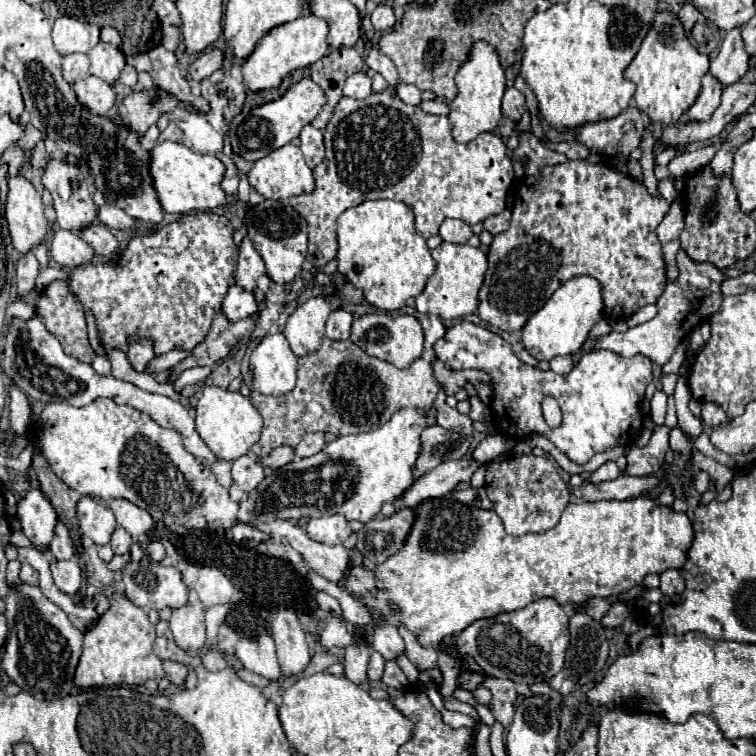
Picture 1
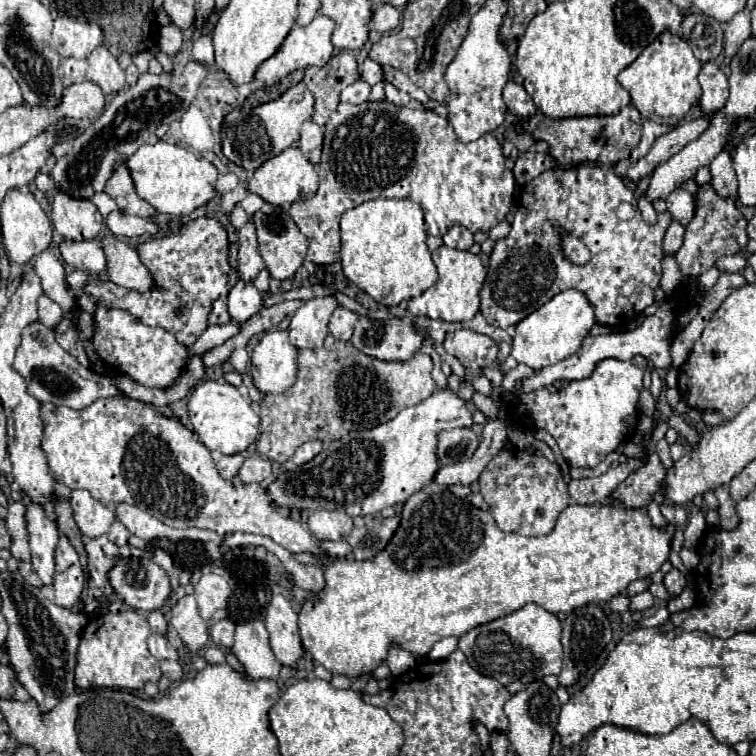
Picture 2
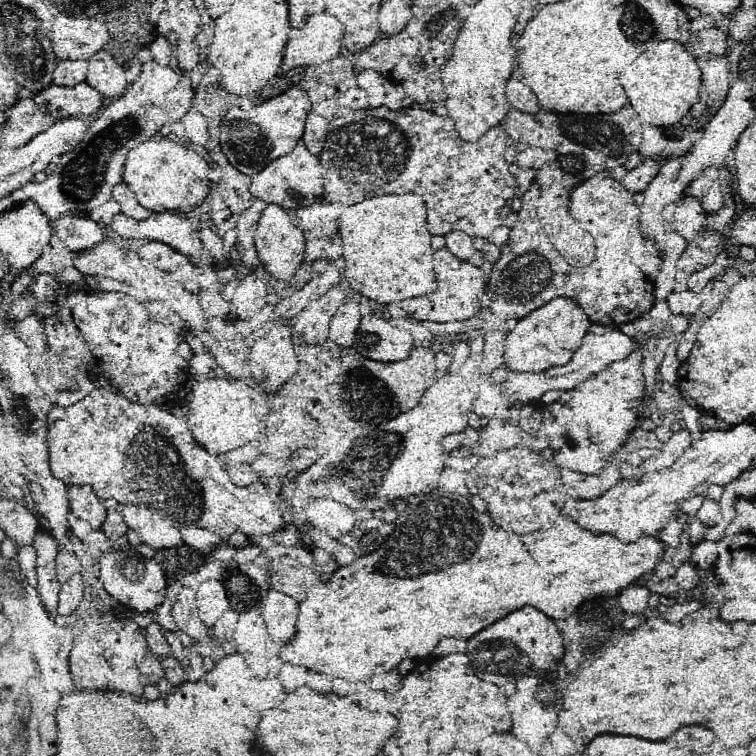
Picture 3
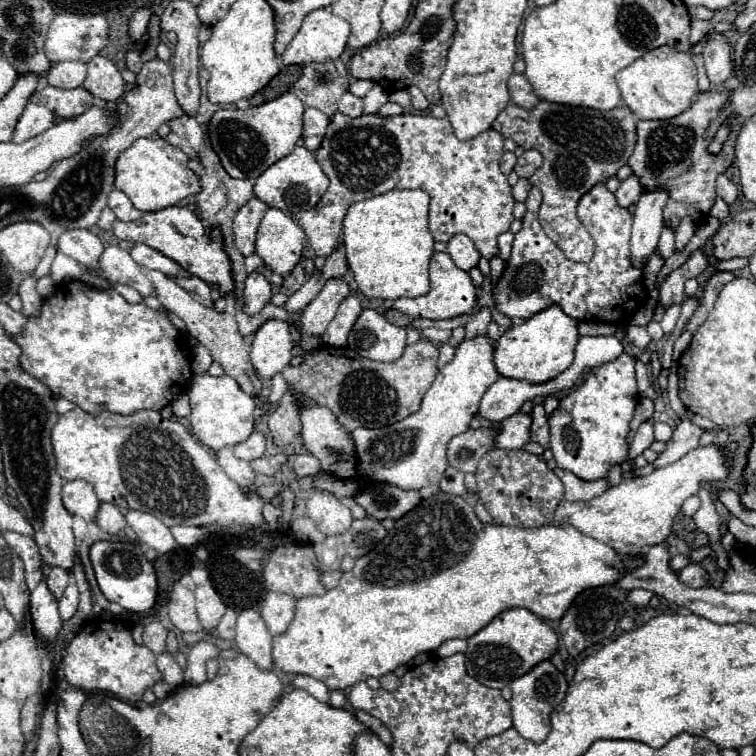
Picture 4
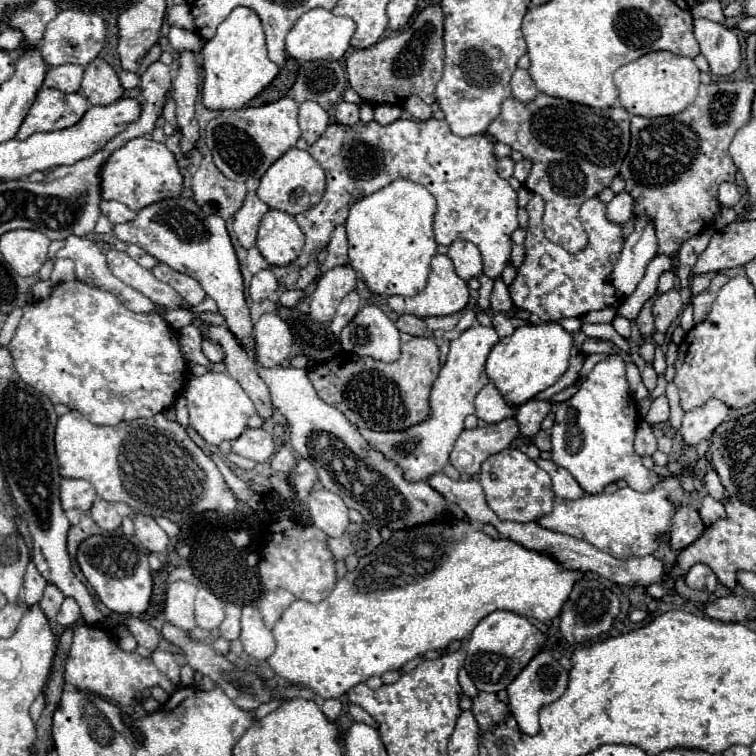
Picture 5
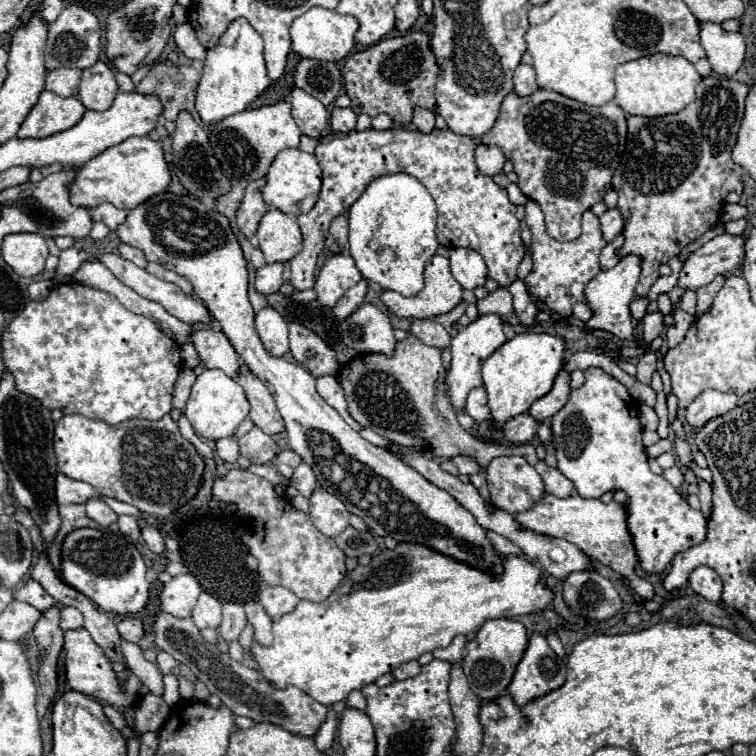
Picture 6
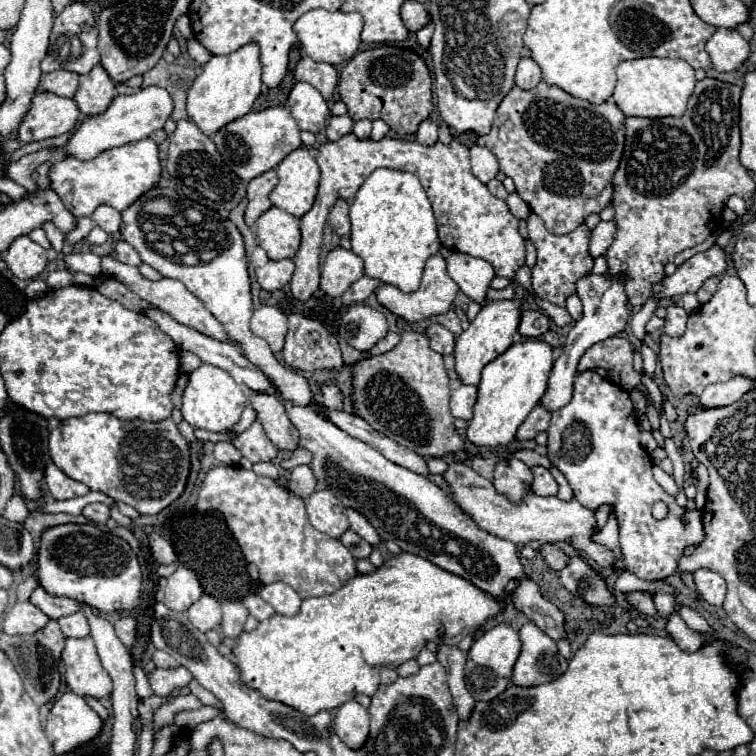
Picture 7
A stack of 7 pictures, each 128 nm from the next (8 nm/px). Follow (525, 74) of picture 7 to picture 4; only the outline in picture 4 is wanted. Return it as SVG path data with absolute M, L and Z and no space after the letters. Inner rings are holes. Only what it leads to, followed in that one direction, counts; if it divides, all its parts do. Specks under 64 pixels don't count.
M512 74L508 80L508 90L512 96L512 102L522 108L534 108L538 104L538 96L534 94L534 88L526 80L524 74Z

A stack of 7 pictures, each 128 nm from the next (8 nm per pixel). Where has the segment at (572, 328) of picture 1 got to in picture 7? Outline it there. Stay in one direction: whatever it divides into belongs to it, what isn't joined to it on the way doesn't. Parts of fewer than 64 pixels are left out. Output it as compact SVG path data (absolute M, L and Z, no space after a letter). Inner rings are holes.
M538 340L512 344L504 354L486 364L482 370L482 380L478 384L474 416L466 428L466 440L480 448L498 448L514 442L516 428L526 420L528 412L532 412L532 408L546 392L552 364L552 348L546 342Z

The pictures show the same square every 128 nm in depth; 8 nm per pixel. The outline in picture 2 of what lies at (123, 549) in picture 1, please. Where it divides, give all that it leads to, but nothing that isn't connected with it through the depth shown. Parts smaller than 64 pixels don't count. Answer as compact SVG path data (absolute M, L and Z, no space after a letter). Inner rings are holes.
M116 520L116 522L112 524L110 532L108 532L108 540L116 542L118 546L124 546L124 544L128 542L128 538L130 538L130 532L124 528L124 524L120 524L120 522Z

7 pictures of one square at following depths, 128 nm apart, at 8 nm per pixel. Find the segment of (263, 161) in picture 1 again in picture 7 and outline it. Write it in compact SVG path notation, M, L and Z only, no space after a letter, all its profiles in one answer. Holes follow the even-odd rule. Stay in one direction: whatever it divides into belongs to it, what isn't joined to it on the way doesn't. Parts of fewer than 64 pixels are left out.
M296 148L276 168L278 186L270 192L270 202L288 214L304 216L316 198L320 168L308 148Z

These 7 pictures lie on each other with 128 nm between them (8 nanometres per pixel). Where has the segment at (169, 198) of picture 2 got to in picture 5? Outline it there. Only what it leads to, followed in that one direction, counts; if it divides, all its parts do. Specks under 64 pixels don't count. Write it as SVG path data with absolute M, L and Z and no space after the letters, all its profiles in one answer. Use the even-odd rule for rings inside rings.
M146 136L126 142L122 148L114 150L100 170L100 192L104 200L120 200L134 212L154 204L162 198L172 198L182 192L182 174L178 172L174 154L160 142Z

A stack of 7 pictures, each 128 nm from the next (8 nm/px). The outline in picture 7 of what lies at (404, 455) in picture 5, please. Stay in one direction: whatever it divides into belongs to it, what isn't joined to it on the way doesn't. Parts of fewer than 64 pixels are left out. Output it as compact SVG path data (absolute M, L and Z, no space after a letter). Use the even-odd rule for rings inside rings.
M516 298L514 300L488 300L482 306L482 310L478 312L478 316L470 322L468 330L464 330L456 338L456 350L454 350L456 372L464 384L478 384L482 368L488 362L492 362L494 358L498 358L500 354L504 354L514 344L512 336L518 332L522 308L524 308L522 298L518 298L518 300Z

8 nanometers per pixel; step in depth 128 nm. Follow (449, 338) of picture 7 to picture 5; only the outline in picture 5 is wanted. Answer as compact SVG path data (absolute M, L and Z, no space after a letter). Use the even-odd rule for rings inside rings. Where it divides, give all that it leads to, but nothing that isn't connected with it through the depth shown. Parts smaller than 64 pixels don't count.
M412 314L400 316L398 322L396 322L396 328L398 328L400 332L410 334L410 336L424 336L424 332L426 332L424 320L422 320L422 318L416 318L416 316L412 316Z

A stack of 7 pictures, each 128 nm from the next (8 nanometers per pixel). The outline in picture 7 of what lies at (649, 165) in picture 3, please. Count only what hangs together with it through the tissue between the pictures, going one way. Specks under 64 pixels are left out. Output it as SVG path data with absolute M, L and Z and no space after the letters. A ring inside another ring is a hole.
M600 222L592 230L592 238L590 238L590 256L592 258L598 258L608 250L608 246L614 240L614 232L616 232L616 224L614 222Z

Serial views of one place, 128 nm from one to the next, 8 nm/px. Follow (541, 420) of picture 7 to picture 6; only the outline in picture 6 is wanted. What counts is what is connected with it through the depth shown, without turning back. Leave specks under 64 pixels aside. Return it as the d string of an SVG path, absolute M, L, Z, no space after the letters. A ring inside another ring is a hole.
M520 414L520 416L516 416L516 418L506 422L504 436L512 444L526 444L526 442L530 442L534 438L534 434L540 428L540 424L542 422L538 422L530 414Z

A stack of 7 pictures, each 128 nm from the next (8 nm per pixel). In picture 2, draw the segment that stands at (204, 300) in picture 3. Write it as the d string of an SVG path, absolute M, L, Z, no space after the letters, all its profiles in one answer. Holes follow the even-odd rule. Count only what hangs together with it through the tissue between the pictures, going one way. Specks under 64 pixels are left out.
M218 298L212 302L212 310L210 310L210 316L208 316L208 322L210 324L226 324L230 318L228 318L228 312L226 312L226 300L224 298Z

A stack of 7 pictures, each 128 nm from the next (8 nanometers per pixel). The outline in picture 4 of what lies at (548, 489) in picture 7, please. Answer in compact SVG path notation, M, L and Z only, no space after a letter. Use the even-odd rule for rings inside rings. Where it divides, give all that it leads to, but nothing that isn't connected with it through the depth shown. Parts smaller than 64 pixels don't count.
M554 468L554 472L562 480L562 484L564 484L564 498L570 500L570 502L586 502L586 500L592 500L592 498L600 496L608 488L606 480L586 482L586 480L580 480L572 472L562 470L562 468Z

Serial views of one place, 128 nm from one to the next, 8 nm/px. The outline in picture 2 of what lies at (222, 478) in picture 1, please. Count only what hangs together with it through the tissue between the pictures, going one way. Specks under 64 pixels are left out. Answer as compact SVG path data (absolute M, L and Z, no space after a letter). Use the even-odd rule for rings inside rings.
M242 452L240 454L230 454L230 456L220 456L218 462L216 462L216 468L218 468L222 478L230 480L238 474L240 464L244 464L244 460L246 460L246 456Z

